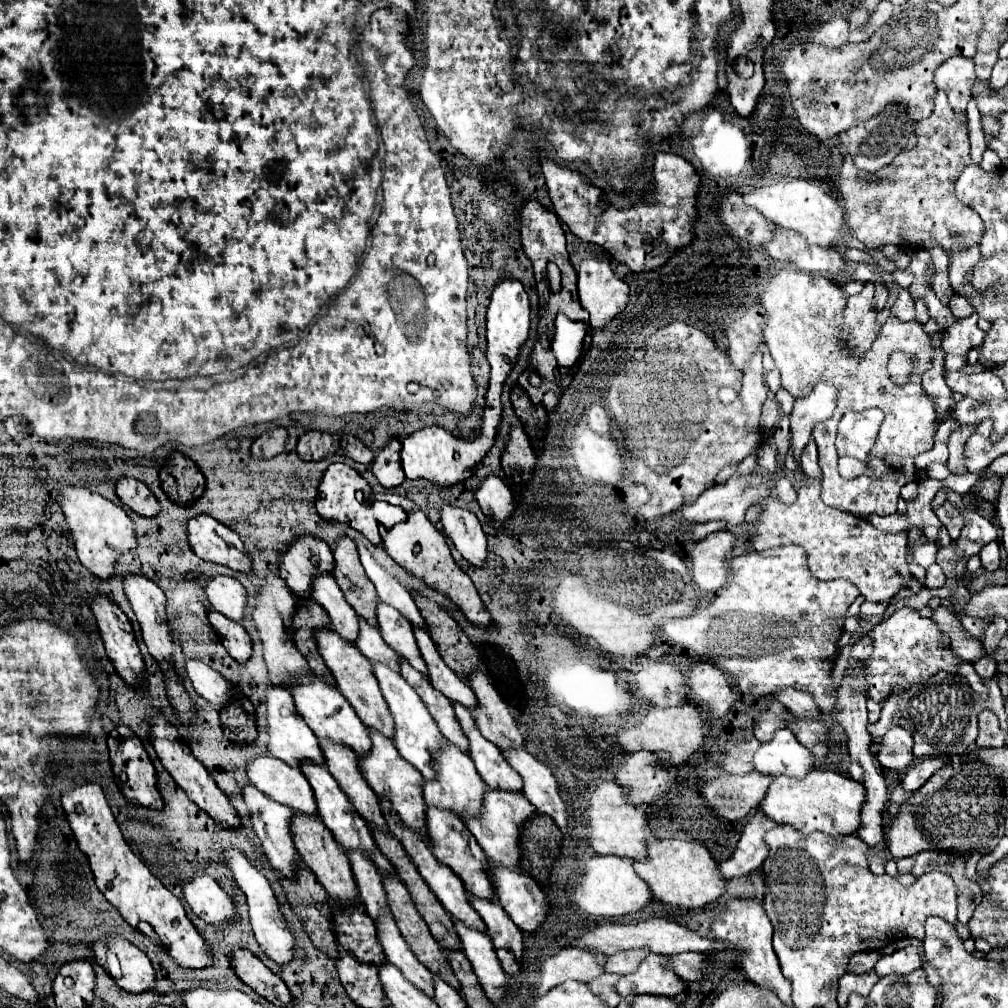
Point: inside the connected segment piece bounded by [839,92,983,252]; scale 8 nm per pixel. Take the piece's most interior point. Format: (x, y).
(912, 201)

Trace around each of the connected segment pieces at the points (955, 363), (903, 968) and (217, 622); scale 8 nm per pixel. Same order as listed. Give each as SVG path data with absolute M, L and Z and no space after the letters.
M967 352L965 354L945 354L945 368L947 370L961 370L967 364Z
M907 946L901 950L895 950L889 956L879 958L879 962L875 964L875 972L877 976L887 976L887 974L909 974L917 968L921 968L921 946Z
M209 610L207 616L227 652L239 662L247 660L247 656L251 656L251 638L247 636L245 628L233 620L227 620L227 616L217 610Z

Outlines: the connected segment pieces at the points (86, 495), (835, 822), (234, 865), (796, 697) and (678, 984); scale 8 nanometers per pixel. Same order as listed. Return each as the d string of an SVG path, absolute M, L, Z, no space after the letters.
M59 484L59 504L65 516L65 522L69 526L69 532L75 542L77 556L81 564L91 570L99 578L113 576L113 564L117 562L121 552L127 552L135 548L135 534L131 518L125 514L125 510L111 500L103 498L97 492L91 492L85 486L71 486L71 484Z
M811 770L803 778L775 776L765 798L757 804L755 810L763 812L767 818L777 824L791 824L793 828L809 832L825 832L831 836L853 834L859 828L859 812L865 802L863 784L827 770Z
M227 848L227 850L221 852L221 856L223 856L225 866L233 872L233 878L235 878L237 886L247 896L247 906L249 906L249 918L251 918L251 924L253 924L253 934L255 934L257 942L261 944L263 952L271 960L275 960L277 964L287 964L287 960L291 960L291 956L293 956L293 944L295 944L295 940L293 940L293 936L291 936L291 932L287 928L287 922L283 920L281 912L279 912L279 904L277 904L277 900L273 896L273 890L271 890L267 878L237 848Z
M785 688L785 690L777 690L777 694L773 694L773 698L779 700L795 718L819 716L819 708L813 704L813 698L809 698L805 692Z
M651 954L631 974L623 974L615 986L621 996L627 994L653 994L653 996L677 996L685 990L683 980L663 968L663 956Z

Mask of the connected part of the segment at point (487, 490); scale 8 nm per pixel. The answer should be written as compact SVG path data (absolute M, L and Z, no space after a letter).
M487 474L473 494L481 510L495 520L493 526L501 528L513 510L513 496L507 484L499 476Z

